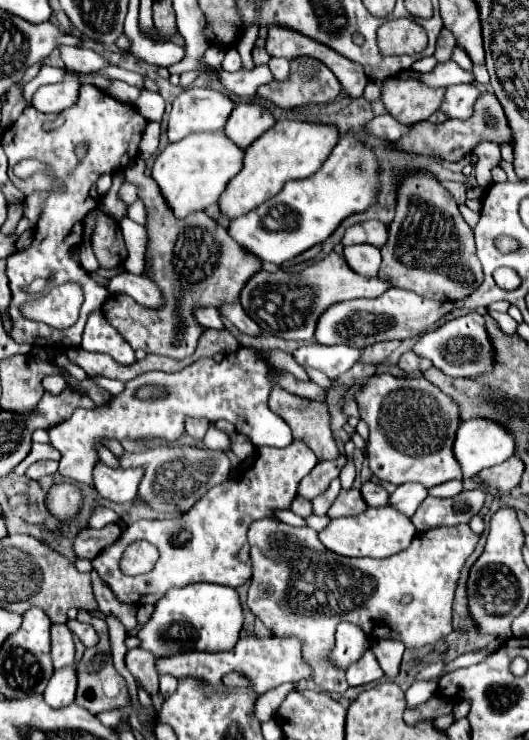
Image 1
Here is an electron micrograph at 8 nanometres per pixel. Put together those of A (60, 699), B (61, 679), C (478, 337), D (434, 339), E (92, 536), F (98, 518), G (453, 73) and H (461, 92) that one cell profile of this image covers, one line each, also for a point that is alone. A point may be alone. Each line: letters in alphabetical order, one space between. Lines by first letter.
A B
C D
E
F
G
H

